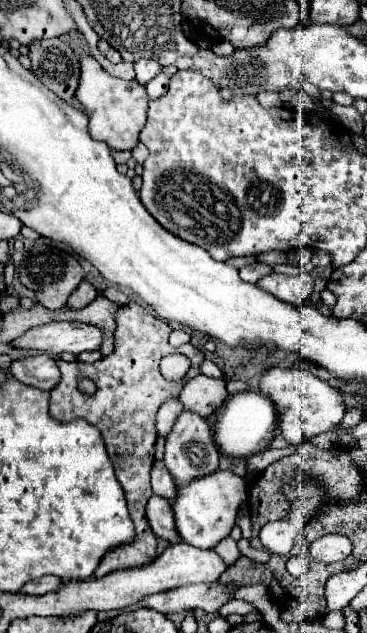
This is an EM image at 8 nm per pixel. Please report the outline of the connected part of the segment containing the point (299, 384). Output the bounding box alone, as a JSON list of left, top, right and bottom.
[258,367,344,445]

